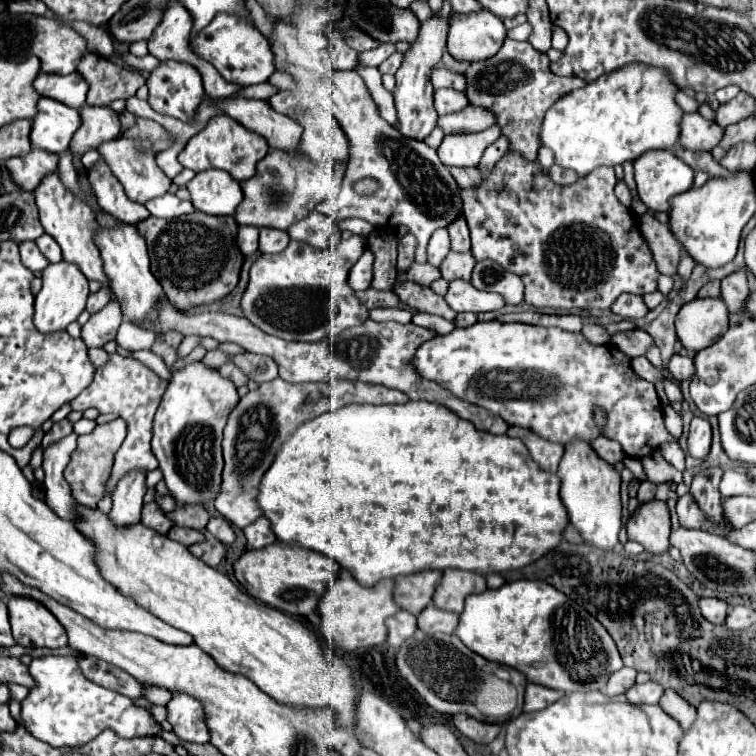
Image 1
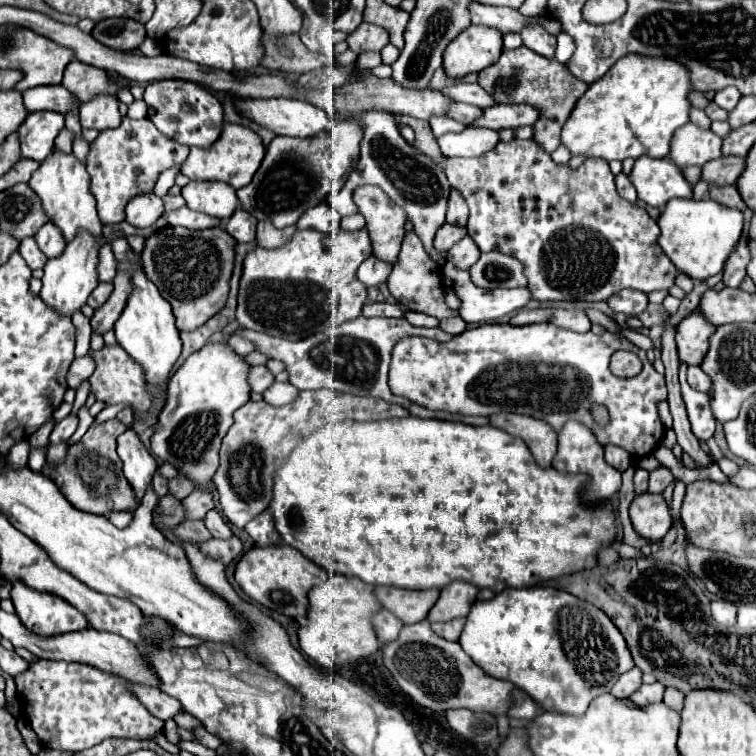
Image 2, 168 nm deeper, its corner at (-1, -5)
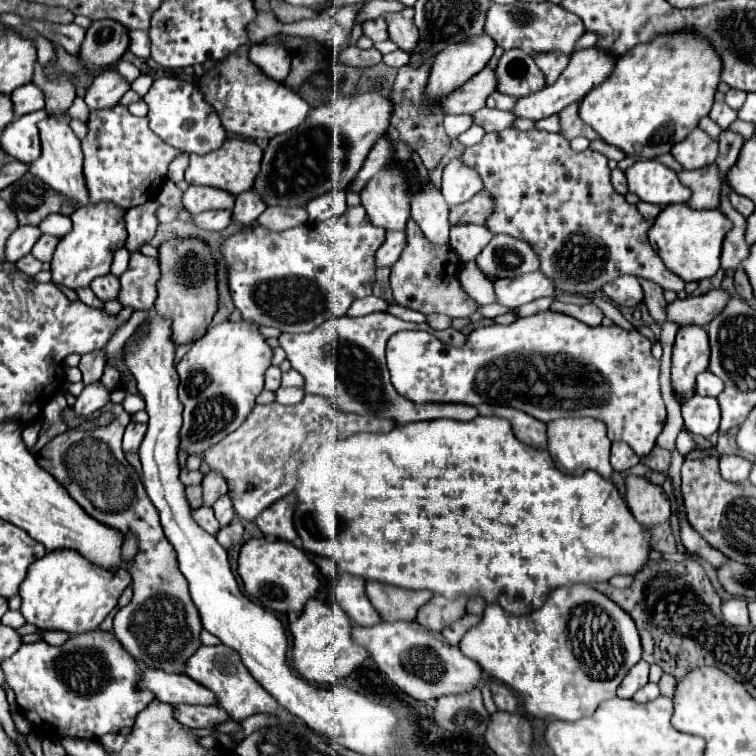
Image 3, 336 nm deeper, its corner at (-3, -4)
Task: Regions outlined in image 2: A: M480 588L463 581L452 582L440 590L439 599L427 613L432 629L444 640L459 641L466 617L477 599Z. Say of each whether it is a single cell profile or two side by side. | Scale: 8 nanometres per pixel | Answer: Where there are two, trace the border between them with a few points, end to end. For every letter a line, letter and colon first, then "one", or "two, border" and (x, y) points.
A: two, border (465, 617), (459, 616), (447, 621), (432, 623)

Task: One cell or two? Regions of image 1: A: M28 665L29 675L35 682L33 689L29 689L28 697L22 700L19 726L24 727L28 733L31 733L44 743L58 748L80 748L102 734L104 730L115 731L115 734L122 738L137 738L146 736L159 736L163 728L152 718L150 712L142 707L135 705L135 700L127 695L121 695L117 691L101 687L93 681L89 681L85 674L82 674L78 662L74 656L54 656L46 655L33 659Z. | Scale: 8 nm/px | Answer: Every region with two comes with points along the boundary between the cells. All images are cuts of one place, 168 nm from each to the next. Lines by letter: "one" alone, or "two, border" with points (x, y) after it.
A: one

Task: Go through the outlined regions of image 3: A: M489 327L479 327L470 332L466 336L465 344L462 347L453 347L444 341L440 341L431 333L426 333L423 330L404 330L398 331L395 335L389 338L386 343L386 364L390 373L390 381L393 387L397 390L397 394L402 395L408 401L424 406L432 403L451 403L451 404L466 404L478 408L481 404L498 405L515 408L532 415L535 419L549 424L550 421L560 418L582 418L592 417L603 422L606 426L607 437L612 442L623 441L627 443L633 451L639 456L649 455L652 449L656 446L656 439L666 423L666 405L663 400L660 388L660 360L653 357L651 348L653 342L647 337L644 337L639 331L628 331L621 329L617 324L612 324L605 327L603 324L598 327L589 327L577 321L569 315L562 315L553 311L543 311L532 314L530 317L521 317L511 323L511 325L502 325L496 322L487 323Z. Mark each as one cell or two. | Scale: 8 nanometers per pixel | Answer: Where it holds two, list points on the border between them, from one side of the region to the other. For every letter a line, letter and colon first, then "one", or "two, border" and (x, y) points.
A: one

